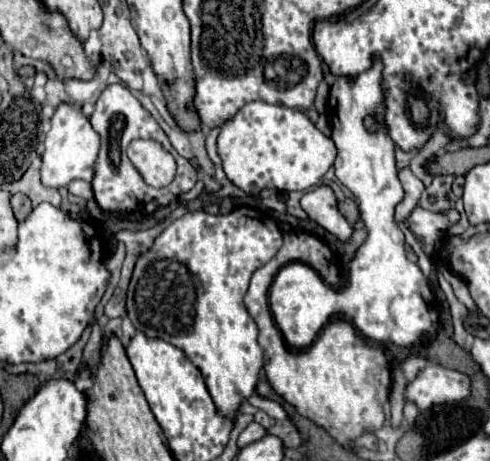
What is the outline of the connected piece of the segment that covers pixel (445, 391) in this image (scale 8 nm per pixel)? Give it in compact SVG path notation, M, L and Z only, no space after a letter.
M428 363L428 367L406 387L406 399L414 401L420 409L428 409L432 405L442 405L442 403L458 403L466 397L468 397L468 377L460 371L436 367L436 363Z

